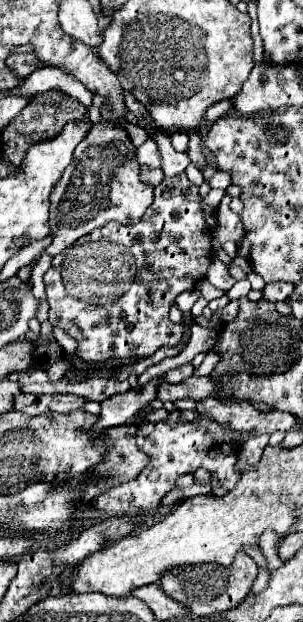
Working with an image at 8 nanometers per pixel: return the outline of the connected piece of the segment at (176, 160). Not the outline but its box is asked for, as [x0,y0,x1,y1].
[154,130,190,176]

